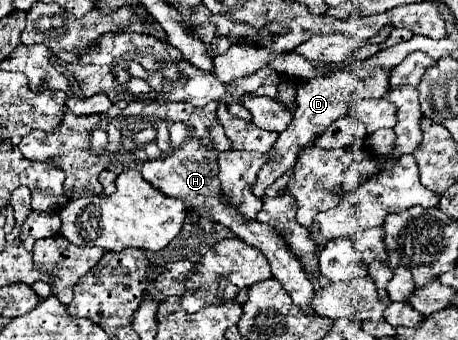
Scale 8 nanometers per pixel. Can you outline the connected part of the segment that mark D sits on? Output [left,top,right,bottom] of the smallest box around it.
[254,63,390,197]

